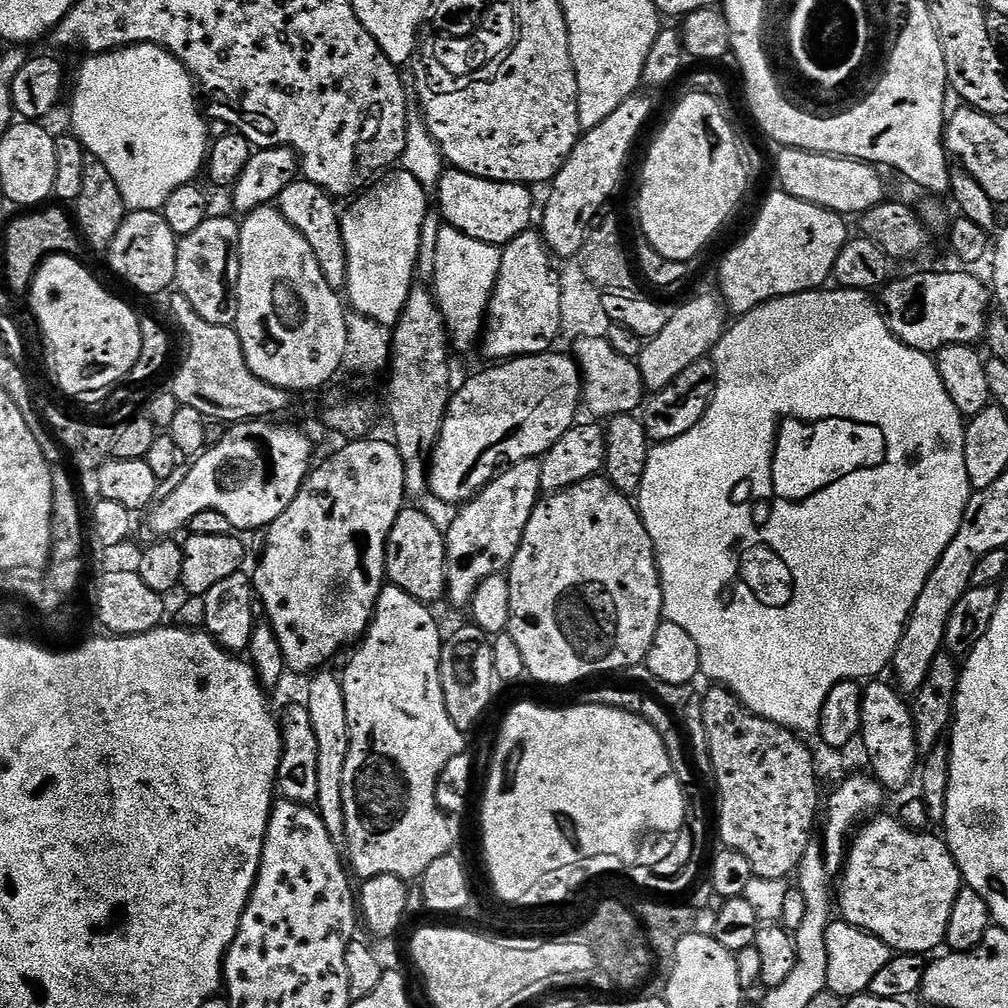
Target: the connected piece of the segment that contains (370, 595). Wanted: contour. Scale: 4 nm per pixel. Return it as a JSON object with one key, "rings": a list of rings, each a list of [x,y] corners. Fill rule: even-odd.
{"rings":[[[356,438],[345,448],[340,448],[329,460],[317,463],[309,472],[304,484],[298,490],[294,502],[286,506],[286,510],[279,516],[273,524],[268,525],[266,535],[268,541],[264,544],[264,553],[260,556],[260,565],[254,571],[254,587],[259,603],[262,605],[262,612],[266,615],[267,623],[271,624],[274,634],[278,634],[278,646],[282,646],[284,663],[289,669],[296,672],[315,673],[323,669],[327,660],[332,660],[339,654],[340,648],[347,644],[355,645],[368,630],[368,625],[372,622],[372,615],[376,609],[376,603],[380,597],[380,592],[386,586],[386,561],[388,558],[388,535],[398,518],[400,509],[405,507],[406,493],[404,491],[404,467],[402,458],[398,454],[395,443],[388,440],[372,440],[373,438]]]}

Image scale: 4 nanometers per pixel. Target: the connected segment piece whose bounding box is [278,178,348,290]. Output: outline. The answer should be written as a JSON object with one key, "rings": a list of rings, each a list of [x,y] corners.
{"rings":[[[298,178],[286,190],[282,190],[278,207],[289,222],[295,226],[310,242],[314,250],[314,258],[318,258],[318,266],[322,266],[322,274],[331,288],[344,290],[348,287],[348,263],[346,262],[346,246],[340,229],[341,213],[336,212],[337,201],[323,192],[318,185],[309,180]]]}

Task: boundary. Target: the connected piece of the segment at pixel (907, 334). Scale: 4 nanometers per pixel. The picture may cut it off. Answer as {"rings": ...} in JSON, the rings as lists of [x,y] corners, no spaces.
{"rings":[[[960,270],[964,272],[916,272],[913,276],[908,276],[905,280],[893,279],[891,283],[883,289],[882,295],[884,295],[884,300],[882,299],[882,308],[886,313],[886,319],[890,327],[892,327],[892,333],[894,333],[900,341],[902,341],[906,346],[910,346],[914,350],[919,352],[927,352],[929,354],[935,354],[943,350],[946,346],[954,346],[955,344],[970,344],[975,345],[978,342],[985,339],[985,332],[987,330],[988,322],[990,319],[990,311],[988,312],[988,300],[990,304],[990,288],[987,283],[984,284],[976,276],[971,276],[971,271]]]}

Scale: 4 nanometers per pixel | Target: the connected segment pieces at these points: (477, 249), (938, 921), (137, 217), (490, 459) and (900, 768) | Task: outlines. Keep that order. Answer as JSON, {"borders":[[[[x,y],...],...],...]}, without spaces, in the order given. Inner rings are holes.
{"borders":[[[[441,226],[438,230],[438,251],[434,254],[434,285],[436,304],[448,328],[451,347],[464,352],[482,336],[488,303],[496,289],[501,249],[495,244],[478,242],[458,230]]],[[[877,814],[851,837],[844,866],[838,876],[838,912],[850,926],[858,926],[886,942],[893,953],[929,954],[941,947],[950,926],[950,910],[958,898],[962,881],[960,871],[947,843],[931,831],[910,829],[895,815]]],[[[128,212],[114,242],[108,247],[106,259],[130,287],[156,296],[176,283],[177,243],[174,230],[166,226],[166,218],[160,212]]],[[[559,350],[534,354],[533,356],[518,356],[515,360],[506,360],[497,363],[495,366],[488,366],[492,368],[486,369],[485,372],[474,373],[461,388],[459,385],[448,401],[446,418],[442,422],[442,430],[438,434],[438,442],[432,451],[432,459],[428,465],[428,492],[431,495],[436,495],[444,504],[463,506],[468,501],[473,500],[505,466],[511,466],[523,460],[534,460],[543,457],[544,453],[550,450],[550,446],[554,446],[554,442],[558,442],[558,438],[562,438],[562,434],[566,434],[566,430],[570,430],[572,425],[577,423],[578,416],[576,416],[576,411],[581,411],[582,408],[584,378],[580,375],[579,363],[569,353],[568,356],[564,352],[559,352]]],[[[876,678],[863,685],[859,739],[864,740],[864,752],[868,755],[869,766],[872,767],[871,775],[892,793],[902,791],[911,780],[913,783],[918,772],[918,753],[909,701],[891,683],[889,684],[884,678]]]]}

